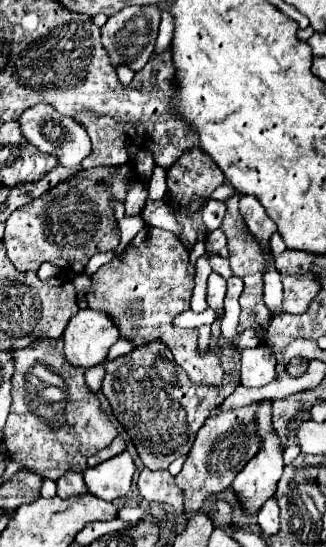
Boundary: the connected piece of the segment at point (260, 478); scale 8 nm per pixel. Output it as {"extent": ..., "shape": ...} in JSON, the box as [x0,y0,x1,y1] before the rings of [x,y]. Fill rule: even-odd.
{"extent":[232,401,282,513],"shape":[[[264,401],[256,413],[256,425],[258,425],[258,433],[262,435],[262,449],[260,453],[248,461],[248,465],[236,475],[236,479],[232,481],[232,489],[238,497],[238,501],[242,503],[242,509],[246,513],[258,513],[260,505],[264,505],[270,497],[274,497],[276,493],[276,483],[282,475],[282,449],[278,447],[278,437],[272,431],[272,421],[270,421],[270,411],[272,411],[272,403]]]}

